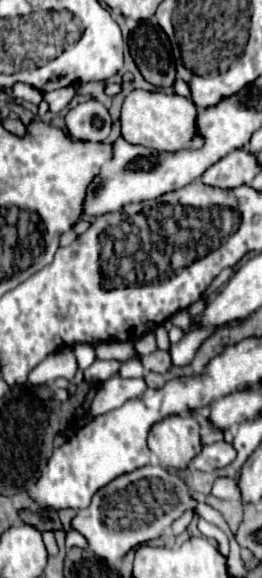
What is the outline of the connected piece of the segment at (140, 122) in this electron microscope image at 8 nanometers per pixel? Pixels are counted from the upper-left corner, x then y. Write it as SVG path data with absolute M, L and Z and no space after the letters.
M134 89L122 105L122 137L128 143L144 145L156 151L184 151L184 149L196 149L204 145L204 137L196 129L196 115L198 109L192 99L180 97L176 93L148 93L142 89Z

